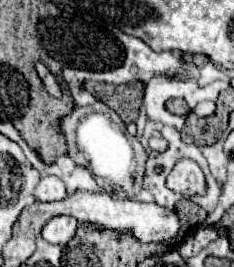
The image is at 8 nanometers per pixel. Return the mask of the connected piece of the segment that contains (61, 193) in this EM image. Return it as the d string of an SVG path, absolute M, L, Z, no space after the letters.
M45 176L35 188L35 198L39 202L53 202L53 200L63 200L67 196L65 184L57 176Z

